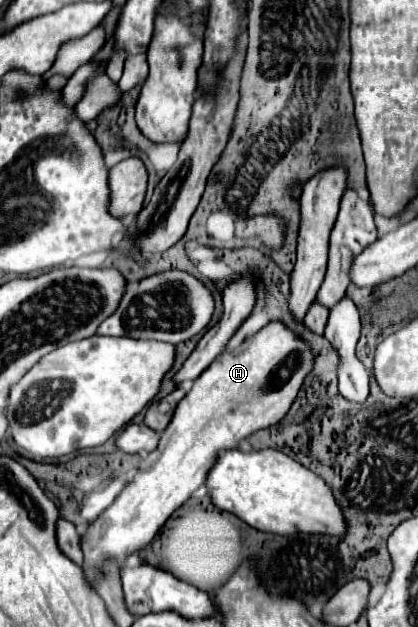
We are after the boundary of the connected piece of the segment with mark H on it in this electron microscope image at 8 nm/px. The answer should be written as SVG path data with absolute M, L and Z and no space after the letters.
M280 320L268 322L264 328L260 328L254 336L246 338L232 352L220 354L194 380L192 390L178 404L172 422L164 430L158 448L142 458L134 480L120 492L114 504L86 528L86 534L82 536L82 550L84 550L82 568L86 578L94 582L94 578L100 576L100 570L106 560L116 560L120 566L124 566L130 556L136 556L142 546L150 544L160 526L170 518L170 514L176 508L180 508L198 486L206 482L206 474L210 472L210 466L214 466L214 458L218 458L222 450L234 450L240 440L280 422L286 416L312 366L314 354L310 344Z

